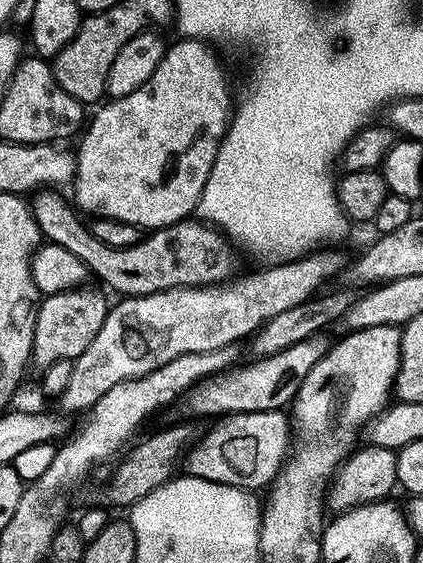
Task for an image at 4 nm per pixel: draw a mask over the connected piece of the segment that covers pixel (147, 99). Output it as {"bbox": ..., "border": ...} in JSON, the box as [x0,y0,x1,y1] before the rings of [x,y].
{"bbox":[71,38,235,230],"border":[[[181,38],[178,41],[178,44],[170,43],[166,47],[159,66],[155,66],[155,72],[151,74],[151,78],[147,78],[145,85],[139,90],[131,90],[131,94],[110,99],[108,101],[110,104],[102,103],[96,109],[98,112],[94,114],[93,121],[91,121],[92,116],[88,121],[87,127],[80,137],[80,140],[82,139],[81,145],[75,148],[77,174],[73,177],[71,185],[71,191],[73,191],[74,196],[72,196],[72,199],[82,213],[90,212],[91,215],[101,216],[100,218],[105,220],[122,220],[128,224],[134,224],[134,226],[142,230],[156,230],[158,228],[166,228],[172,224],[178,224],[181,220],[190,219],[197,212],[197,204],[201,200],[203,186],[211,174],[211,166],[215,162],[215,154],[219,150],[221,139],[225,137],[225,131],[229,129],[231,109],[234,107],[235,100],[234,97],[229,97],[229,80],[225,77],[224,70],[221,69],[220,58],[212,52],[214,49],[204,40]]]}

